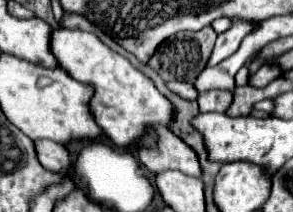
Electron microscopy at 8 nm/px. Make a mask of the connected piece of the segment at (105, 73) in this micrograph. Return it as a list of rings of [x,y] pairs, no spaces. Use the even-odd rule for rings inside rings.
[[[57,27],[51,31],[51,53],[57,59],[59,67],[65,69],[75,81],[87,83],[93,87],[93,97],[89,101],[89,111],[101,131],[121,147],[131,145],[143,135],[151,125],[169,125],[171,105],[155,89],[153,81],[143,77],[123,55],[111,51],[95,33],[81,29]]]

